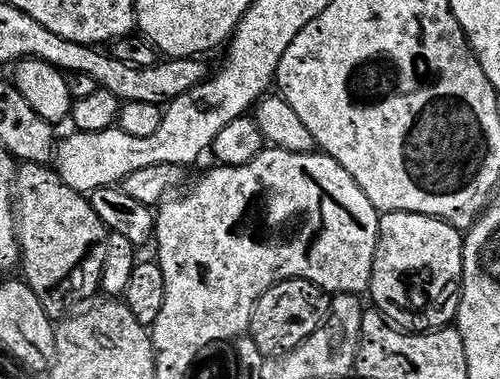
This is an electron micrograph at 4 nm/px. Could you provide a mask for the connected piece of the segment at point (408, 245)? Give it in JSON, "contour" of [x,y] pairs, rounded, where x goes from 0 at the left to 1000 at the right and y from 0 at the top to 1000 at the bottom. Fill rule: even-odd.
{"contour":[[[774,562],[760,586],[756,683],[748,689],[748,726],[736,768],[736,786],[750,797],[742,799],[772,834],[792,826],[796,807],[804,818],[860,818],[866,807],[888,805],[890,797],[906,799],[924,763],[932,662],[926,609],[916,607],[922,604],[890,575],[854,565]]]}

